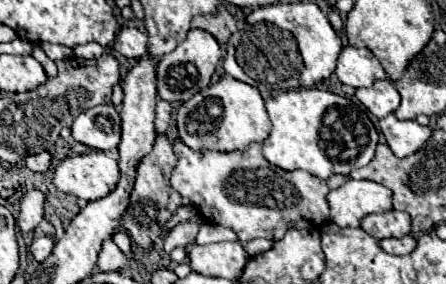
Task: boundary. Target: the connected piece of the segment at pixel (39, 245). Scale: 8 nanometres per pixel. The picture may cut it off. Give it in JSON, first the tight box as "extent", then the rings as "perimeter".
{"extent":[30,236,54,262],"perimeter":[[[38,236],[38,238],[34,238],[34,242],[30,246],[30,252],[38,262],[42,262],[42,260],[48,258],[52,248],[54,248],[54,240],[50,236]]]}

